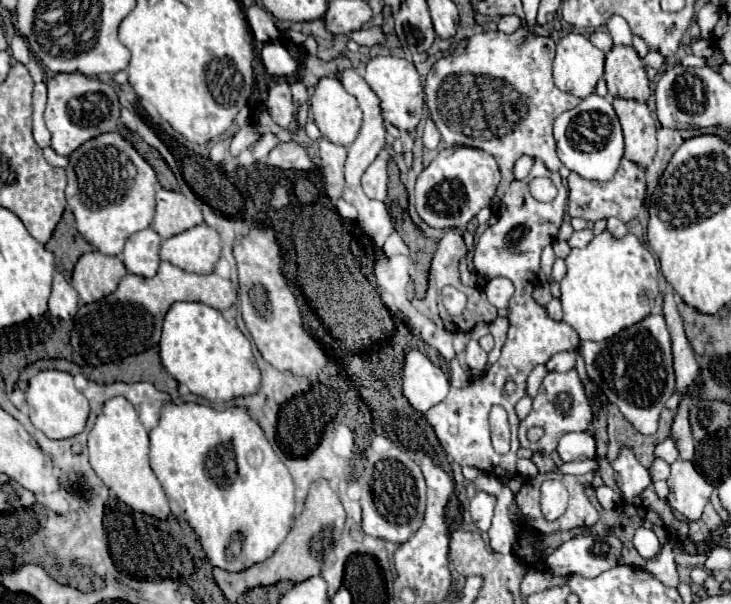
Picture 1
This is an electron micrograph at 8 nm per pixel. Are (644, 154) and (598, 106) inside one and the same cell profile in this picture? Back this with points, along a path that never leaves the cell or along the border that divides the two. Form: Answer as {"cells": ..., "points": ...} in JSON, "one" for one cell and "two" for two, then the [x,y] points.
{"cells":"two","points":[[612,100],[612,105],[614,111],[616,112],[616,115],[618,116],[625,141],[625,153],[623,158]]}

